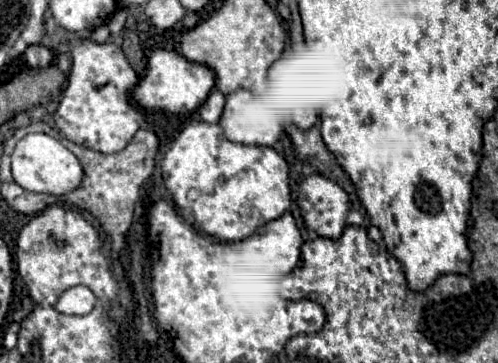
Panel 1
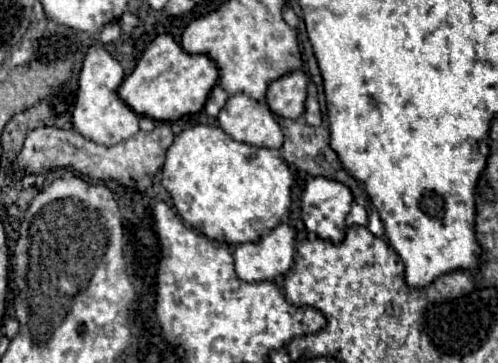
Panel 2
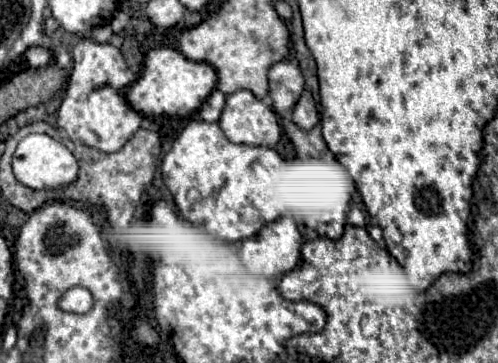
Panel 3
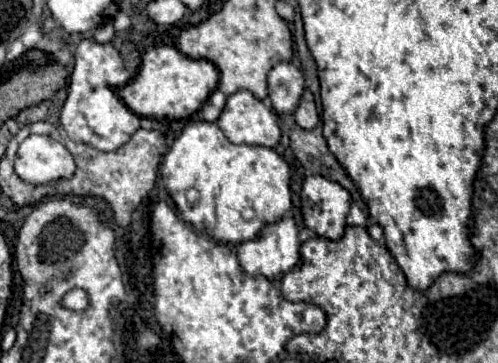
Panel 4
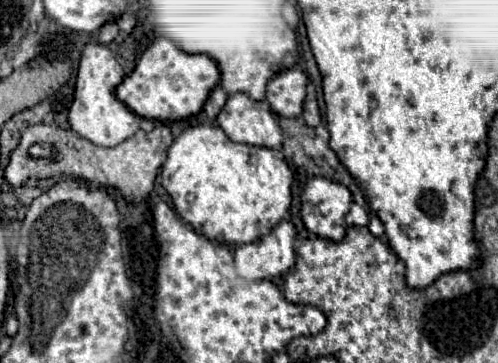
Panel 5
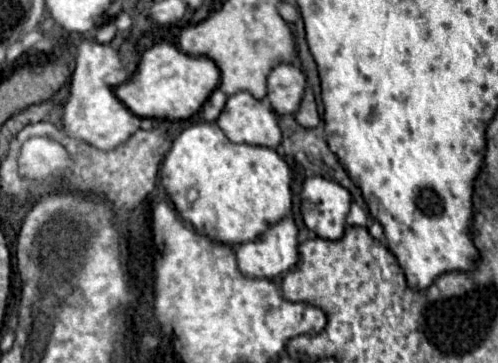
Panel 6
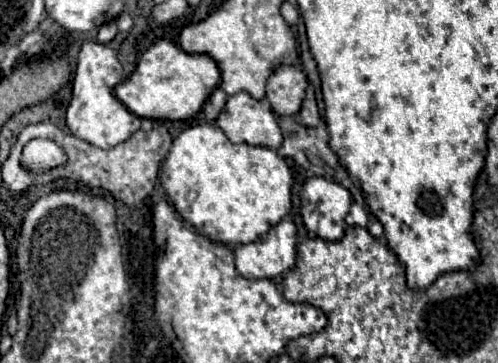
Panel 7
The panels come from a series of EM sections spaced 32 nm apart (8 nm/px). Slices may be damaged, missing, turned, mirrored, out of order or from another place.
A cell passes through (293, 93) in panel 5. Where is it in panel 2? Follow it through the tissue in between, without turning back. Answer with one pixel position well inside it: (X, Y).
(287, 97)

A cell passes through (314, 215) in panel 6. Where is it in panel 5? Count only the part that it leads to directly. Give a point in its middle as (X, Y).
(325, 204)

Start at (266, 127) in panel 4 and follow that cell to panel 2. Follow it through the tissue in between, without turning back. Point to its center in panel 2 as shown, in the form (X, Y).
(246, 121)

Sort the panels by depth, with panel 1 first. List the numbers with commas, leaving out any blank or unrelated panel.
1, 3, 4, 6, 7, 5, 2

